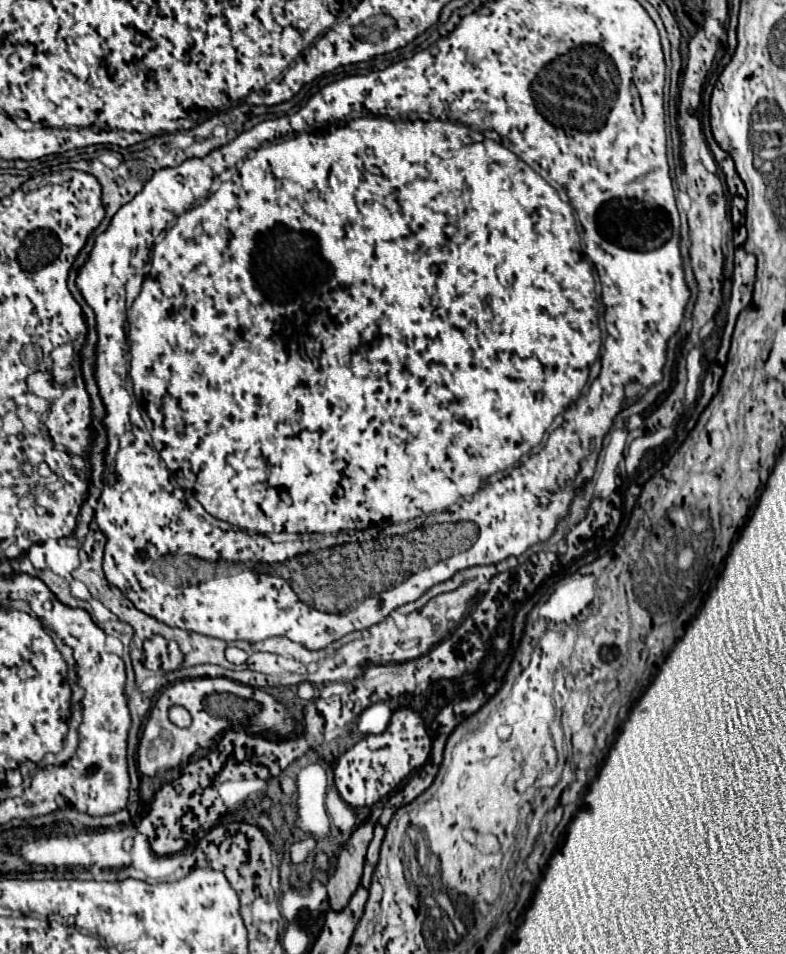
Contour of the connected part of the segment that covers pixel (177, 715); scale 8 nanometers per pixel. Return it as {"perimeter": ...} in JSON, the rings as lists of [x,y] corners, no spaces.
{"perimeter":[[[171,707],[169,717],[177,727],[189,727],[191,725],[191,715],[189,715],[189,711],[183,711],[183,707]]]}

